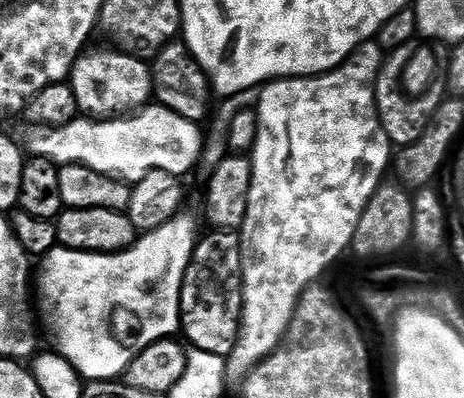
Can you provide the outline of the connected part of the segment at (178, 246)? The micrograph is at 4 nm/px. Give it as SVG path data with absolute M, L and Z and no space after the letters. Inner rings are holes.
M180 211L174 217L168 219L161 227L157 227L151 233L144 233L142 236L126 249L121 249L114 253L101 252L79 252L78 249L68 249L64 247L56 247L47 252L42 258L43 270L37 273L37 313L41 318L41 325L47 328L49 336L55 340L53 346L54 352L70 363L81 378L88 382L92 381L114 381L122 378L127 372L129 363L133 363L133 359L137 355L141 355L141 351L145 351L145 347L149 347L158 341L166 341L174 338L181 329L181 318L179 315L179 296L181 295L181 287L185 279L185 271L191 262L191 256L195 250L195 246L201 236L199 225L195 222L195 217L186 211Z

